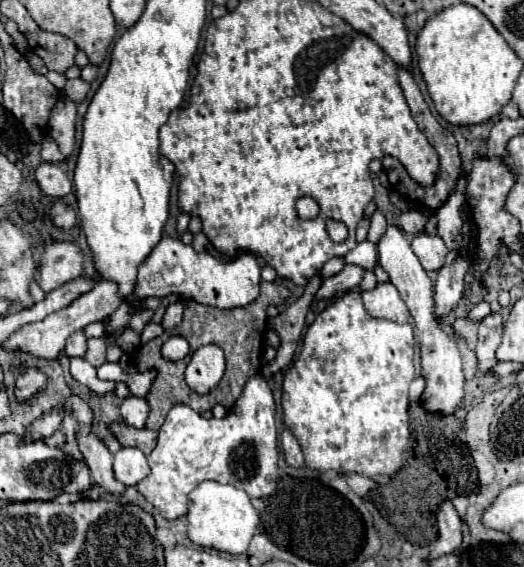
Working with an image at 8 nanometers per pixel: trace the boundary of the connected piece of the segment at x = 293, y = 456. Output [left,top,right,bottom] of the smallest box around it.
[280,428,304,468]

